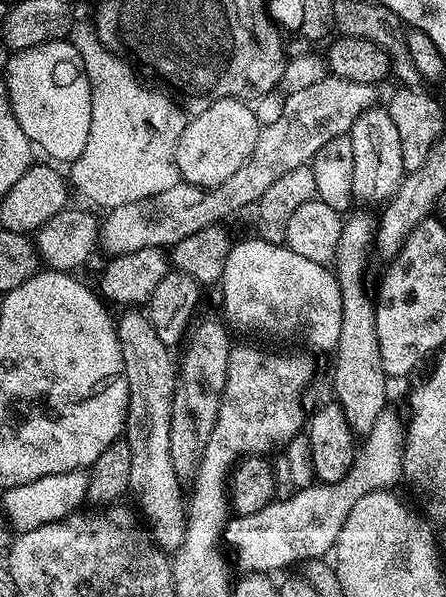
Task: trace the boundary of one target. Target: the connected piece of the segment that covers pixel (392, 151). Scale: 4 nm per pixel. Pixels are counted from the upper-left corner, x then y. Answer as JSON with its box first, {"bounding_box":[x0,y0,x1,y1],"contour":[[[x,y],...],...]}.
{"bounding_box":[349,104,406,203],"contour":[[[371,104],[362,110],[352,124],[349,133],[352,140],[352,188],[355,199],[385,203],[393,198],[398,185],[406,177],[404,155],[400,152],[400,136],[396,124],[392,124],[389,109]]]}

